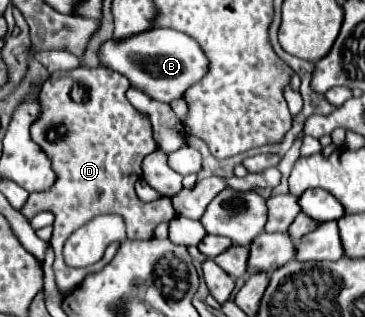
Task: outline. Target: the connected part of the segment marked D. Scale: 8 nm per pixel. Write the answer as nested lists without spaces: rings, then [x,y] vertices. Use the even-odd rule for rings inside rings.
[[[76,67],[72,71],[52,73],[40,95],[42,115],[38,115],[38,119],[32,123],[30,135],[46,151],[54,171],[58,173],[58,179],[50,191],[30,193],[22,215],[26,219],[40,211],[50,211],[54,215],[54,275],[62,293],[80,285],[86,275],[100,271],[112,261],[116,253],[116,245],[110,245],[98,263],[84,269],[74,269],[64,263],[64,241],[72,235],[72,231],[88,223],[92,217],[106,213],[120,215],[126,223],[128,239],[150,239],[156,225],[176,217],[168,197],[144,203],[134,193],[134,183],[142,175],[140,163],[148,153],[156,151],[156,143],[150,131],[150,123],[146,123],[146,115],[138,115],[138,111],[130,107],[126,91],[128,79],[116,71],[106,67]]]

